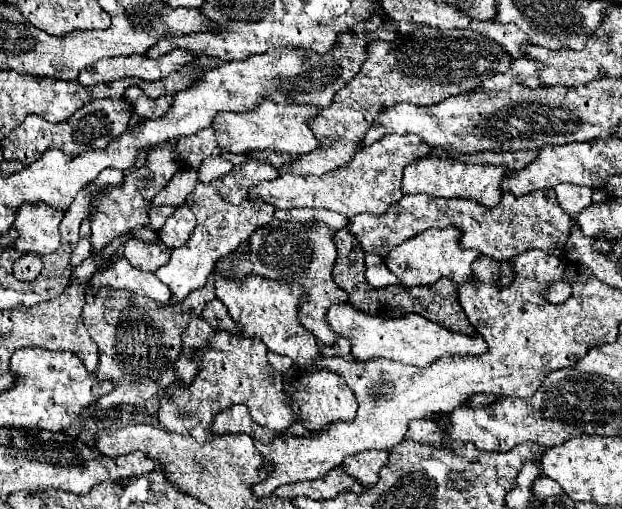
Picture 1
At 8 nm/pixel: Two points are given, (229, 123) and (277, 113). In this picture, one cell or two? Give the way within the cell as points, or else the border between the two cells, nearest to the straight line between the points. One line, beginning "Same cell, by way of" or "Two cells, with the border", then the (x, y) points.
Same cell, by way of (258, 119)

